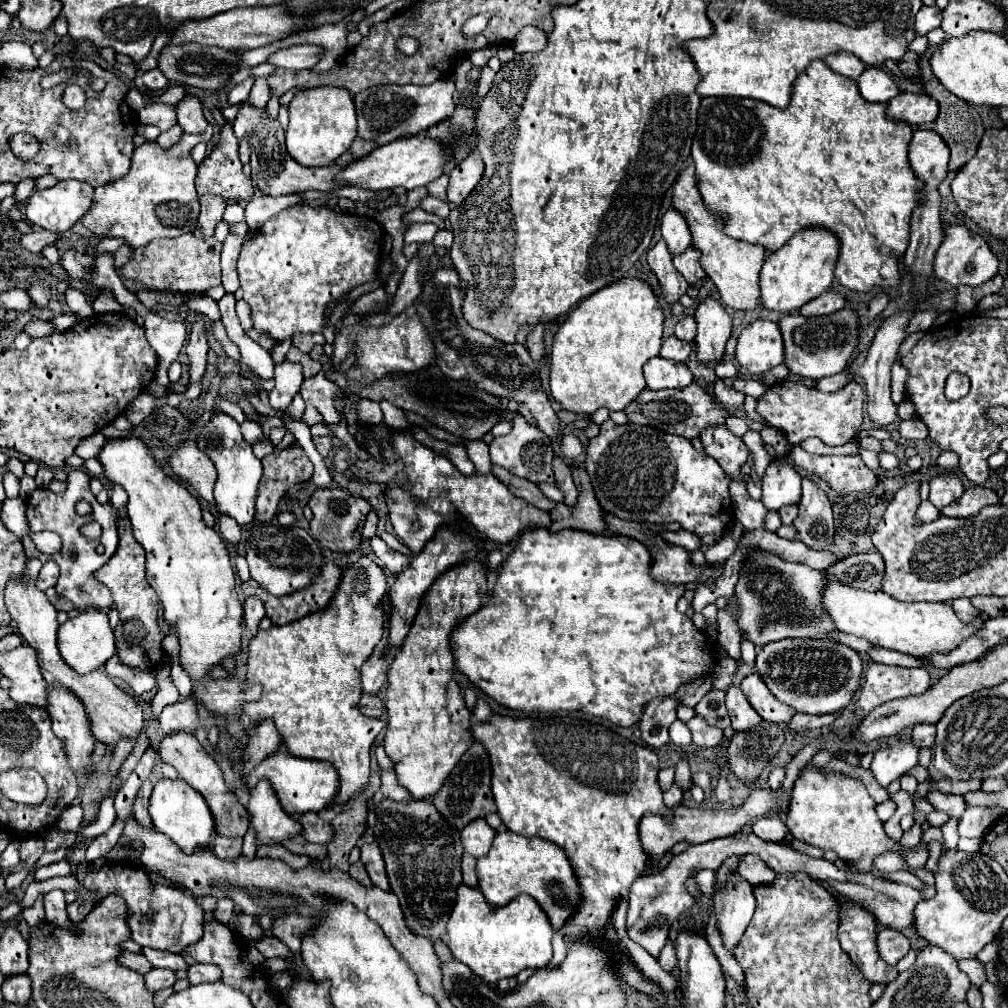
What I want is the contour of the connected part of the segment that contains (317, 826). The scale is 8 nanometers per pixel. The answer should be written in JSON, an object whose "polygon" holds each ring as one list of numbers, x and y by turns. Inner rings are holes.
{"polygon":[[308,812,306,816,300,816,298,818,302,828,304,828,304,838,308,842,316,842,316,844,330,844,332,838,334,838,334,828,330,822,322,820,318,814,314,812]]}

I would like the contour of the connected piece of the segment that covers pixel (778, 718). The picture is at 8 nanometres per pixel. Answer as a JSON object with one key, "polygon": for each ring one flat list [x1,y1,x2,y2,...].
{"polygon":[[750,674,742,680,740,690,744,692,746,700,750,702,750,706,766,720,766,722,774,722,774,724,788,724,794,716,794,710,778,700,774,700,774,696,770,694,770,690,766,688,766,684,762,684,762,678,758,674]]}

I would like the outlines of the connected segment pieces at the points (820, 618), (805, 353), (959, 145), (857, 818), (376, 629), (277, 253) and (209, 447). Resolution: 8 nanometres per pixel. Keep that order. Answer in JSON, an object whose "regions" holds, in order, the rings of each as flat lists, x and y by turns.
{"regions":[[[754,548,746,554,732,598,718,598,718,610,730,610,738,622,740,636,754,646,782,638,830,638,836,630,830,614,824,612,822,594,826,590,826,572,800,562,788,562,774,552]],[[840,310,830,316,804,318,802,314,788,314,780,322,780,332,784,338,784,364,796,376,820,380,824,376,838,374,846,368,858,342,858,318,852,310]],[[926,50,926,52,920,56,920,76,922,76,924,82,926,82,926,92,940,102,940,114,938,114,938,118,936,118,934,130,944,138,944,142,946,142,948,148,950,148,950,164,948,164,950,170,948,170,948,172,956,172,956,170,960,170,960,168,976,154,976,148,978,148,978,144,980,144,980,140,982,140,982,134,984,134,984,126,982,126,982,120,980,120,980,116,978,116,976,108,970,106,970,104,966,104,964,100,960,100,960,98,954,96,952,92,948,92,948,90,940,84,940,80,932,74,932,70,930,70,930,66,928,66,930,56,932,56,932,50]],[[810,764,802,768,800,778,794,782,792,804,790,804,786,816,788,816,786,826,794,838,808,842,810,846,836,852,836,856,842,862,846,862,850,868,854,868,858,872,874,872,876,870,874,860,876,860,876,856,880,856,884,852,910,852,910,850,914,850,910,846,900,844,898,840,890,838,884,832,884,824,880,822,880,818,876,814,876,802,870,798,866,786,860,780,854,780,844,774,824,774,824,772,820,772,820,768,814,768]],[[360,562,360,564,352,564,348,568,342,568,342,578,340,578,340,584,336,588,336,594,334,598,330,600,330,604,324,608,324,610,318,610,318,612,312,612,296,622,290,622,286,626,280,626,280,628,268,628,268,630,260,630,252,640,250,640,250,646,248,646,248,668,246,668,246,678,250,682,260,682,264,686,264,692,262,692,262,698,254,704,248,704,244,708,246,716,250,716,250,720,258,722,258,720,264,720,264,718,272,718,276,722,276,728,280,732,280,736,284,738,284,746,294,754,294,756,304,756,304,758,312,758,312,760,328,760,334,764,334,768,338,770,338,776,340,776,340,796,338,796,338,802,346,802,350,800,358,790,362,790,368,782,368,776,370,776,370,746,374,742,374,738,380,734,380,730,386,726,386,722,382,720,376,720,376,718,366,718,360,714,358,710,358,700,362,696,362,684,360,684,360,666,364,664,364,660,372,654,374,646,382,640,382,634,384,634,384,612,382,612,382,598,384,594,388,592,388,576,386,572,376,564,376,562]],[[290,206,280,214,272,216,260,232,246,240,238,258,240,288,244,300,252,308,252,322,258,332,270,334,276,342,290,340,296,332,314,334,322,332,326,326,326,306,332,300,342,298,352,288,362,286,364,282,374,282,380,266,380,242,384,230,382,226,364,216,334,212,328,206]],[[216,412,200,428,196,444,216,466,218,480,214,486,214,498,216,498,218,510,222,514,232,516,240,526,248,524,254,518,254,510,256,510,258,484,262,480,262,462,254,456,248,442,244,440,240,424,236,424,236,420,232,416,228,416,224,412]]]}

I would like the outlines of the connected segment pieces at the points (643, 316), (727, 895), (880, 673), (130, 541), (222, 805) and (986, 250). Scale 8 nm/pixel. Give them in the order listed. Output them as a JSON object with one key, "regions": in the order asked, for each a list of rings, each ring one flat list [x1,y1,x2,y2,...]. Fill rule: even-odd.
{"regions":[[[626,278,616,284,610,284,594,296,582,300,566,318,562,328,554,336,552,346,552,366,550,366,550,392,552,398,570,412,592,416,598,408,606,406,608,410,624,410,638,394,646,388,642,366,660,354,662,348,662,328,664,314,652,292,652,288,636,278]],[[732,874,724,886,714,886,714,914,718,920,716,928,728,952,738,946,754,908,756,900,752,896,752,886,738,880,738,876]],[[870,662,866,666,860,698,854,704,854,718,862,722,876,706,912,694,924,694,928,688,930,674,924,668,900,668]],[[128,518,118,520,118,534,120,534,120,544,114,556,104,564,94,576,98,582,106,584,114,596,114,606,120,612,120,622,114,630,116,636,116,648,118,648,118,658,124,664,138,666,138,668,152,668,162,662,164,652,160,648,160,642,164,636,158,620,158,596,152,590,152,586,146,580,146,568,144,568,144,548,134,540,132,536,132,524]],[[188,732,164,734,164,738,160,742,160,756,164,762,168,762,176,768,176,772,182,780,186,780,192,788,196,788,204,796,204,800,210,806,212,816,216,820,216,832,218,834,222,834,222,836,244,836,246,834,248,820,246,820,244,806,236,800,234,794,228,794,228,788,224,786,222,770,218,768,214,758,206,754,202,744,192,734,188,734]],[[948,224,946,226,946,236,944,242,940,244,936,258,934,258,934,274,952,284,952,286,980,286,986,280,990,280,994,274,998,272,998,258,992,254,990,246,986,244,986,240,978,234,970,234,966,226,960,224],[968,266,972,266,972,270,968,270]]]}

